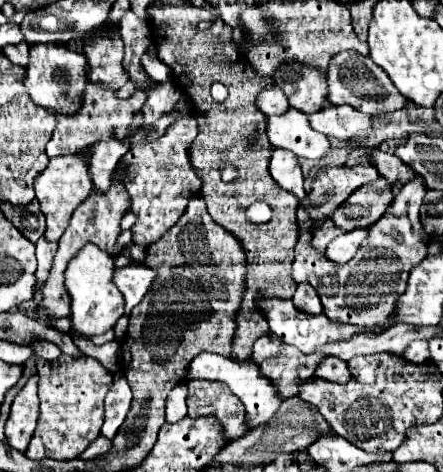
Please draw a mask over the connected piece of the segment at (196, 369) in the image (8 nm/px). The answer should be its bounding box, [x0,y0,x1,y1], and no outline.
[191,354,281,428]

